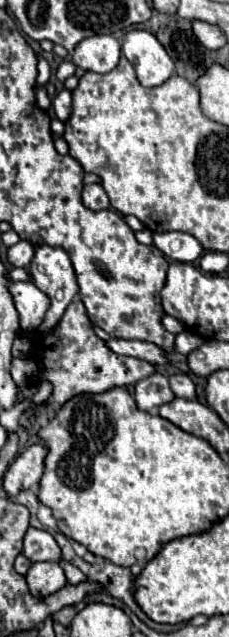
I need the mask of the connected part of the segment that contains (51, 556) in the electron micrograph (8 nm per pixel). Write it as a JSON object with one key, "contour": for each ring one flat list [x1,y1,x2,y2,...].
{"contour":[[29,527,23,539,23,555,35,563,37,561,59,561,61,549,49,531]]}

